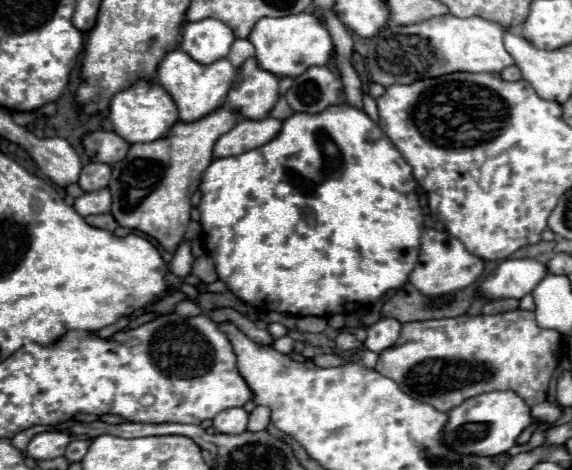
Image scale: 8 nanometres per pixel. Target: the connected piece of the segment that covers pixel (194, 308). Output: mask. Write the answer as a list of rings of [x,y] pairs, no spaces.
[[[183,300],[183,302],[177,304],[175,312],[177,312],[179,316],[183,316],[183,318],[189,318],[189,316],[199,316],[203,310],[201,310],[195,302],[191,302],[191,300]]]

